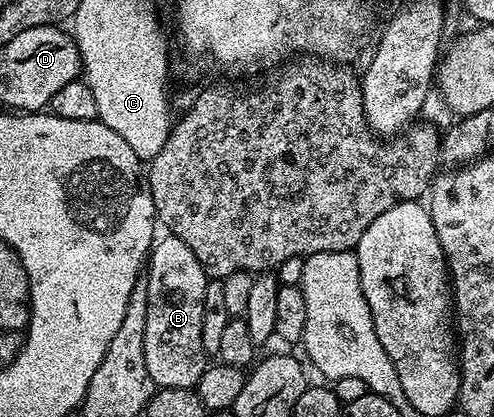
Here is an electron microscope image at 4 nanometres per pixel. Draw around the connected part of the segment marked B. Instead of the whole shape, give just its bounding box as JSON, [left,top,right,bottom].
[143,234,210,388]

